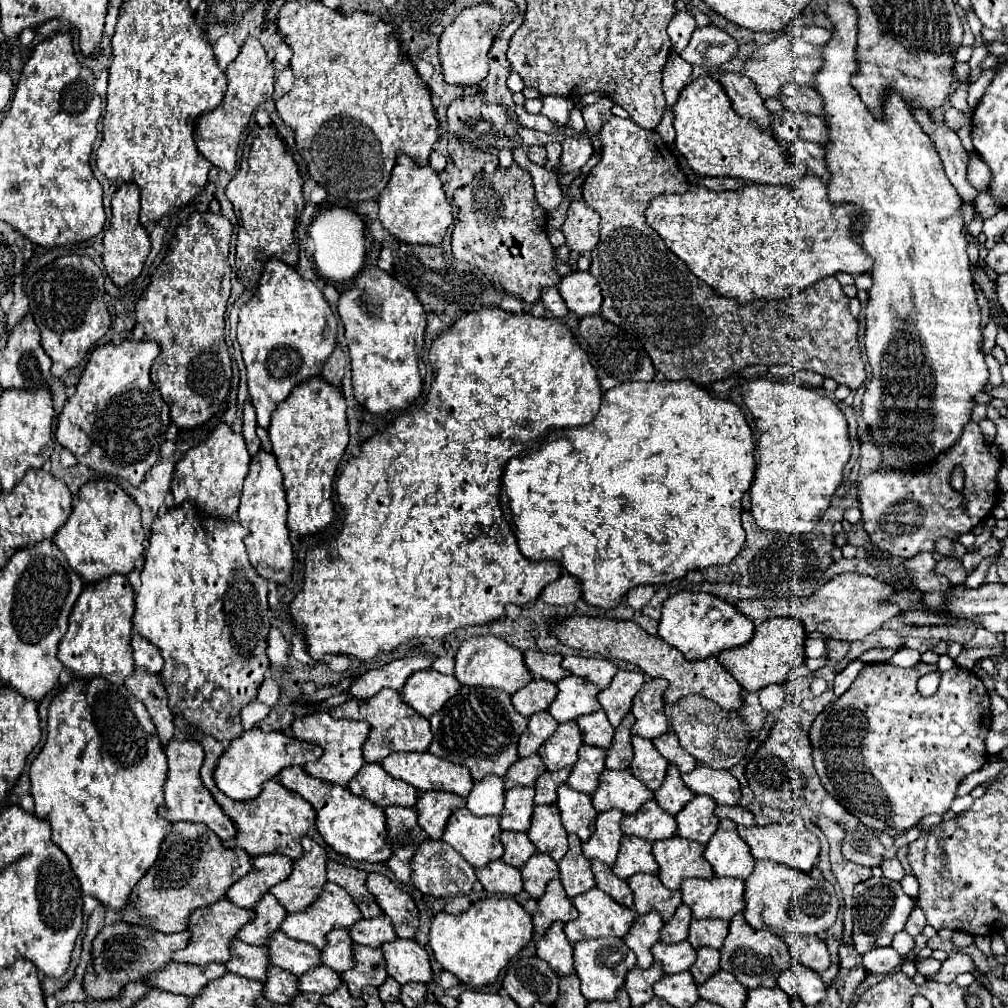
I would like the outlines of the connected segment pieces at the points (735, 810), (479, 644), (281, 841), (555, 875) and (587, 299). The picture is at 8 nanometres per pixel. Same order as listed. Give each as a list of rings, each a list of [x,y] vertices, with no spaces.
[[[735,805],[735,807],[717,807],[715,809],[715,815],[719,819],[731,819],[737,825],[743,825],[743,827],[753,827],[755,825],[753,813],[747,811],[747,809],[743,809],[741,805]]]
[[[479,635],[461,643],[455,655],[455,677],[461,681],[461,685],[501,689],[509,695],[517,693],[521,687],[533,681],[531,671],[525,667],[523,653],[495,635]]]
[[[197,733],[199,743],[205,749],[205,761],[201,767],[201,779],[205,783],[205,787],[211,791],[211,795],[215,797],[215,801],[221,805],[221,809],[235,821],[237,825],[237,835],[227,841],[227,847],[241,847],[245,849],[251,857],[259,857],[259,855],[269,855],[269,853],[281,853],[291,857],[293,861],[303,857],[303,847],[301,847],[301,837],[307,835],[307,831],[317,827],[317,813],[313,809],[313,805],[309,805],[307,801],[303,801],[301,795],[285,789],[277,779],[267,781],[267,785],[263,785],[263,793],[255,799],[249,801],[233,801],[229,799],[217,785],[213,779],[215,773],[215,765],[219,761],[219,755],[225,751],[223,745],[219,741],[215,741],[209,735],[201,735]]]
[[[535,853],[521,869],[521,875],[523,875],[523,889],[533,899],[541,899],[547,889],[547,883],[551,879],[559,879],[559,867],[545,853]]]
[[[575,271],[563,277],[559,283],[559,293],[569,311],[573,311],[579,317],[597,315],[601,309],[601,289],[591,273]]]

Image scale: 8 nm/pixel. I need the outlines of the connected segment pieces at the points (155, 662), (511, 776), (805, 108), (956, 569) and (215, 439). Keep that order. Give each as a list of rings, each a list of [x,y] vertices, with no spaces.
[[[135,633],[133,639],[131,639],[131,647],[133,647],[133,659],[135,659],[137,667],[147,669],[149,673],[159,673],[161,671],[163,657],[161,657],[161,653],[155,645],[151,645],[141,635]]]
[[[531,755],[531,757],[525,757],[525,759],[517,759],[507,775],[503,777],[505,781],[505,789],[513,789],[517,785],[527,785],[527,787],[533,787],[537,777],[545,773],[545,765],[541,761],[539,755]]]
[[[787,85],[781,93],[781,101],[787,109],[791,111],[803,111],[803,113],[813,113],[821,119],[825,119],[825,111],[823,111],[823,99],[819,95],[819,91],[815,91],[813,87],[797,87],[797,85]]]
[[[943,557],[943,559],[939,559],[937,561],[937,573],[945,575],[953,585],[961,585],[965,581],[965,577],[967,577],[961,561],[955,559],[955,557]]]
[[[219,423],[207,441],[189,449],[175,465],[175,477],[171,481],[171,493],[175,503],[193,503],[195,509],[207,517],[227,519],[237,513],[241,501],[241,487],[249,471],[249,453],[241,435],[237,435],[225,423]]]

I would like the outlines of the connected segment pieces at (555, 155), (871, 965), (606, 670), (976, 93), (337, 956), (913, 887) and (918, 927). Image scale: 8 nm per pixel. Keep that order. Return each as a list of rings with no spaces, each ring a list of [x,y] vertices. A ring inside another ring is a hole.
[[[547,143],[545,149],[547,149],[547,165],[545,165],[545,169],[553,171],[555,165],[559,163],[559,153],[563,151],[563,147],[561,147],[561,143]]]
[[[893,947],[871,949],[869,953],[863,955],[863,965],[865,965],[867,973],[885,975],[885,973],[895,971],[901,965],[901,955]]]
[[[569,655],[563,659],[561,663],[565,669],[569,669],[573,675],[591,681],[595,685],[599,685],[601,689],[605,689],[611,679],[617,673],[617,665],[609,659],[603,657],[579,657],[579,655]]]
[[[991,68],[982,73],[978,80],[970,84],[967,102],[973,109],[977,106],[980,98],[984,94],[986,88],[992,81],[992,78],[996,72],[996,68]]]
[[[335,929],[331,937],[327,937],[327,949],[323,949],[323,965],[331,967],[337,973],[343,973],[355,965],[353,957],[353,939],[349,935],[349,929]]]
[[[905,875],[900,883],[907,895],[913,898],[917,897],[919,891],[919,884],[914,876]]]
[[[915,907],[909,921],[907,921],[907,925],[905,925],[905,931],[915,937],[915,935],[919,935],[923,931],[923,927],[925,927],[925,913],[919,907]]]

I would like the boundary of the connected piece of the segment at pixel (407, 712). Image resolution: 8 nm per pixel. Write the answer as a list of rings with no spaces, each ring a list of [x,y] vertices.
[[[381,689],[371,699],[349,699],[347,703],[335,707],[331,711],[335,719],[365,719],[371,723],[369,739],[363,745],[363,757],[367,763],[381,763],[391,753],[415,751],[423,753],[433,741],[433,733],[429,729],[429,719],[419,715],[413,707],[409,707],[397,691]]]

